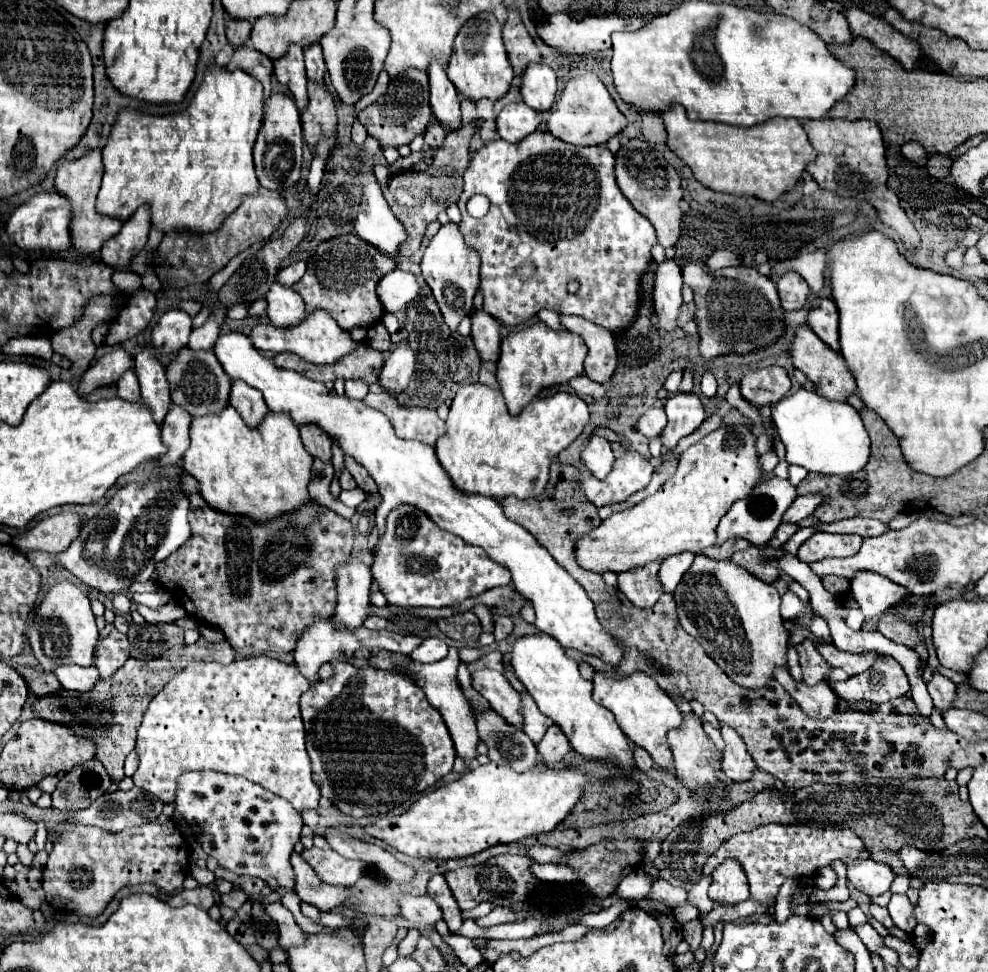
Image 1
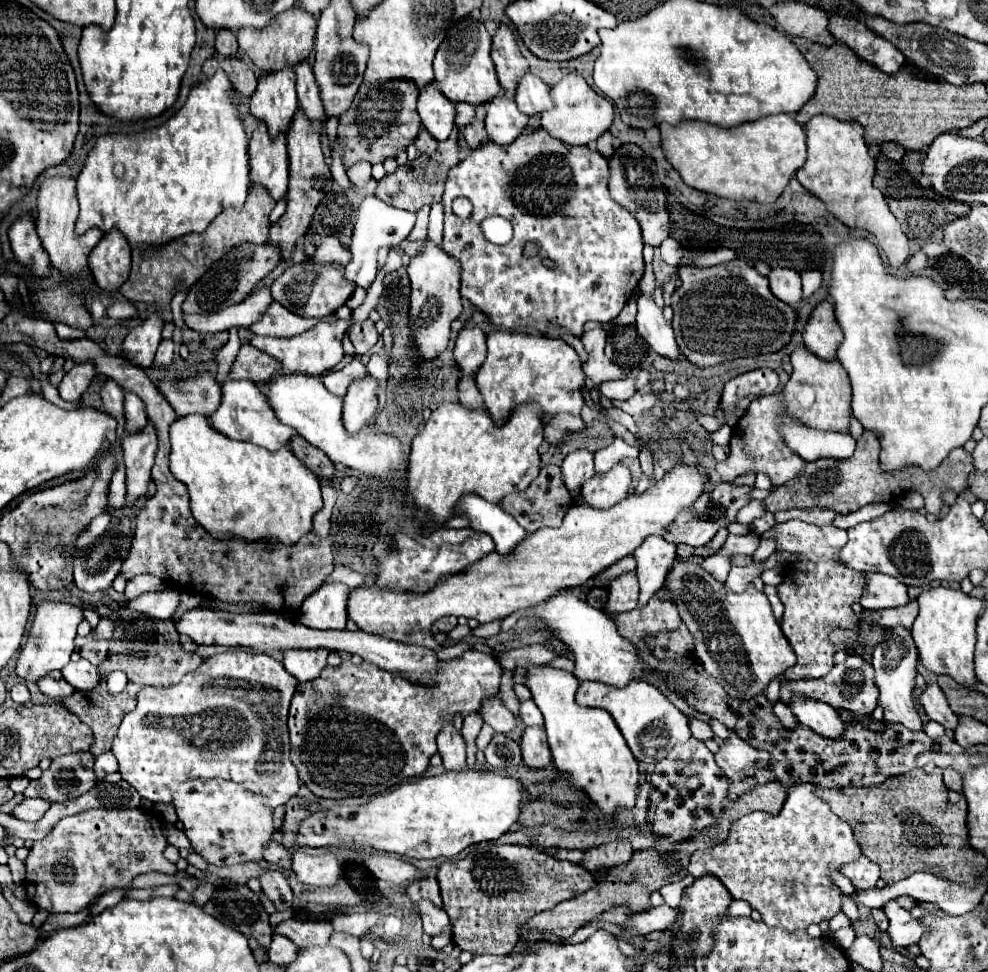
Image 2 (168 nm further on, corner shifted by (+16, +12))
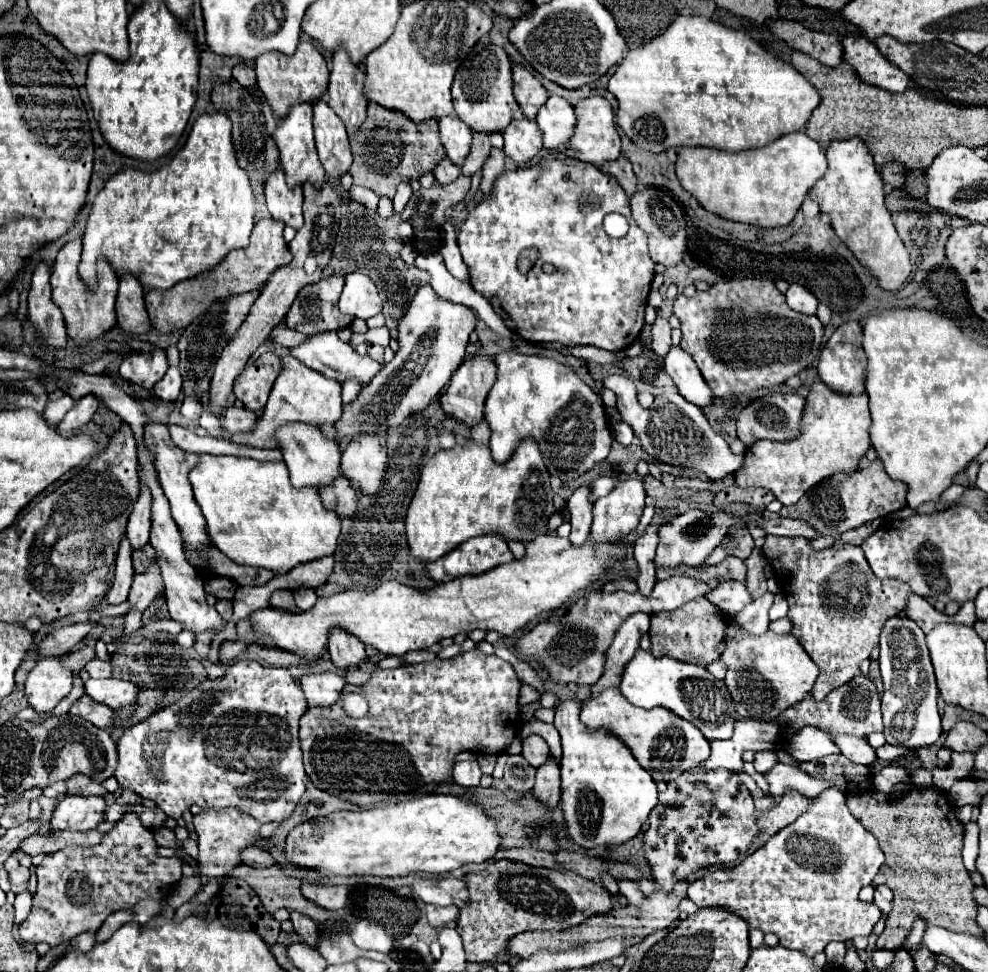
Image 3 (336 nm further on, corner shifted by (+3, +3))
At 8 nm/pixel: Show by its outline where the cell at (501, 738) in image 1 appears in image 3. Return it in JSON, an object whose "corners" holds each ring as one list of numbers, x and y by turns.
{"corners":[[509,755,503,781,509,789,513,789,517,793,527,793,533,789,535,769,525,761,523,755]]}

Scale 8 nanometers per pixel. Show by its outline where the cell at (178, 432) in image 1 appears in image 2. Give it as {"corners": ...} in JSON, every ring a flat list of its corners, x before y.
{"corners":[[154,432,124,436,122,448,126,464,126,498,128,502,134,502,148,490,150,470,154,466,154,456,158,450,158,436]]}

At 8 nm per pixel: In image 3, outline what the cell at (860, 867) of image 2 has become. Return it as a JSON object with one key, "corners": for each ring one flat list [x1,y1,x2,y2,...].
{"corners":[[887,885,875,887,875,899,873,899,873,903,879,907,881,915,887,917,889,911,891,911,891,907,893,907,893,893,891,893,891,889]]}

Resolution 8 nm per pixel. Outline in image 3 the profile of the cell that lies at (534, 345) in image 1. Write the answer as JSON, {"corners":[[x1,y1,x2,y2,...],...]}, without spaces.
{"corners":[[501,351,495,363,497,381,485,401,485,421,491,429,489,449,497,463,505,463,523,439,535,439,547,471,567,483,579,479,609,455,613,437,603,401,571,367,515,351]]}

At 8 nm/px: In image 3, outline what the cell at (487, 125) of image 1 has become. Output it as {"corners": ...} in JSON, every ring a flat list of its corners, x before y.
{"corners":[[491,149,491,155,483,165,483,179,479,187,483,195,489,195,489,191,493,191,493,183,501,171,505,171,505,153,501,149]]}

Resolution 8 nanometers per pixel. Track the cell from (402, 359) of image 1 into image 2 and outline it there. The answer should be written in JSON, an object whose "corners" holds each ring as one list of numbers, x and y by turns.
{"corners":[[370,374,354,380,344,396,344,426,350,434,358,432,378,410,378,380]]}

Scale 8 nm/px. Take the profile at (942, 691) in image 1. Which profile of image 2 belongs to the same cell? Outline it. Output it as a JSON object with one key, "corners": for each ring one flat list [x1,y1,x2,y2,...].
{"corners":[[936,682,926,684,926,688,920,694,920,706,924,708,926,716,934,722,940,722,944,728,954,730,956,728,956,720,958,716,950,710,944,692,940,690,940,686]]}

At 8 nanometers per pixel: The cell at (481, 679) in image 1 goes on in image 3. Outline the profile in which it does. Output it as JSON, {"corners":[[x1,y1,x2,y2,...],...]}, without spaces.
{"corners":[[529,735,523,741,523,753,521,753,529,765,533,765,535,769,541,767,541,763,547,763,547,759,551,757,549,753,549,745,539,737,539,735]]}

